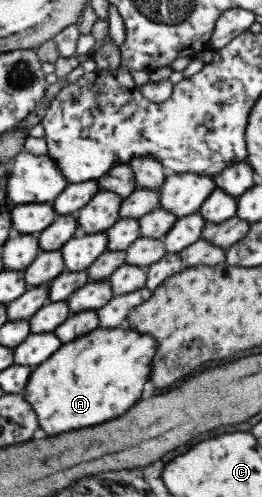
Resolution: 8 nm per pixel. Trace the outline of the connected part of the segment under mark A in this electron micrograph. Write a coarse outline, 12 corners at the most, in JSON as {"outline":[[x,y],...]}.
{"outline":[[103,330],[61,344],[23,389],[53,436],[121,416],[155,342]]}

